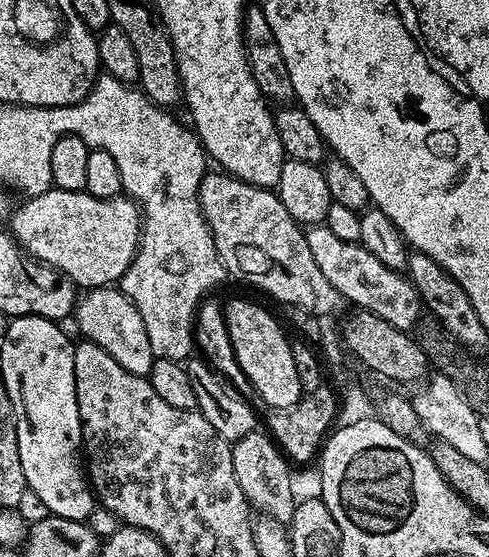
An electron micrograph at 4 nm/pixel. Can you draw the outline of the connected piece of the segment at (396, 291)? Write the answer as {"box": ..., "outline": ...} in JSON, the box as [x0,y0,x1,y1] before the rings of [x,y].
{"box":[306,225,421,332],"outline":[[[316,225],[306,228],[309,249],[313,253],[313,261],[325,273],[325,281],[341,293],[348,304],[354,305],[358,310],[368,311],[381,321],[389,321],[397,329],[410,332],[421,318],[421,300],[419,290],[411,284],[410,278],[403,271],[389,269],[369,249],[365,249],[359,242],[350,243],[341,241],[341,237],[335,236],[333,229],[326,225]]]}

